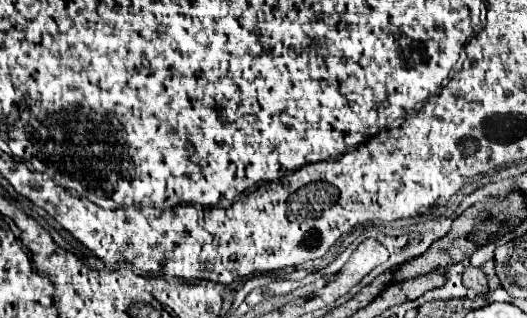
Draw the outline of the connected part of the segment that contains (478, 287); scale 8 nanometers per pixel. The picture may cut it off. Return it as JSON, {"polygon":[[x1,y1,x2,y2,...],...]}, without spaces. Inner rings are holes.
{"polygon":[[466,267,462,273,462,283,472,293,488,293,488,279,478,267]]}

